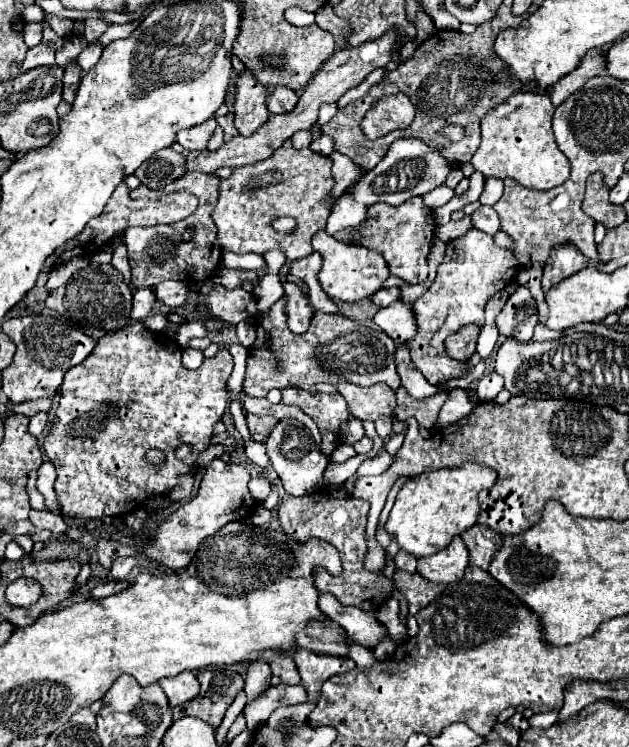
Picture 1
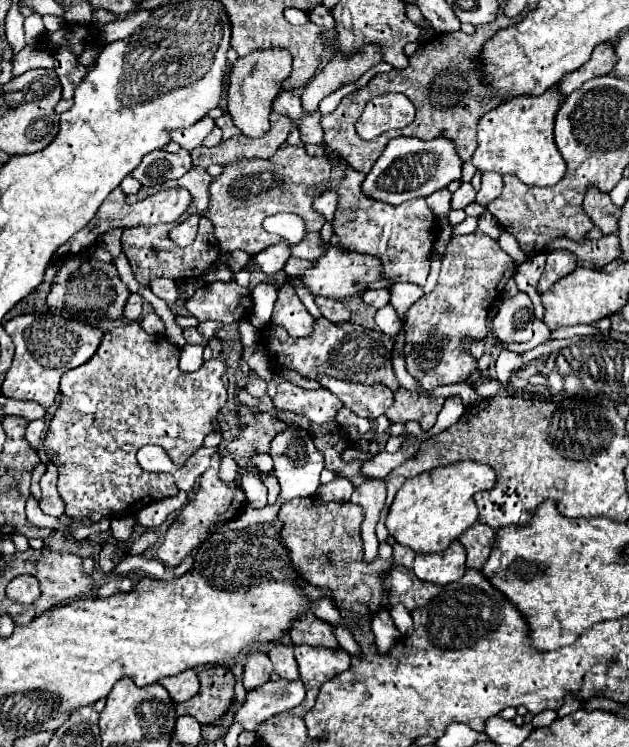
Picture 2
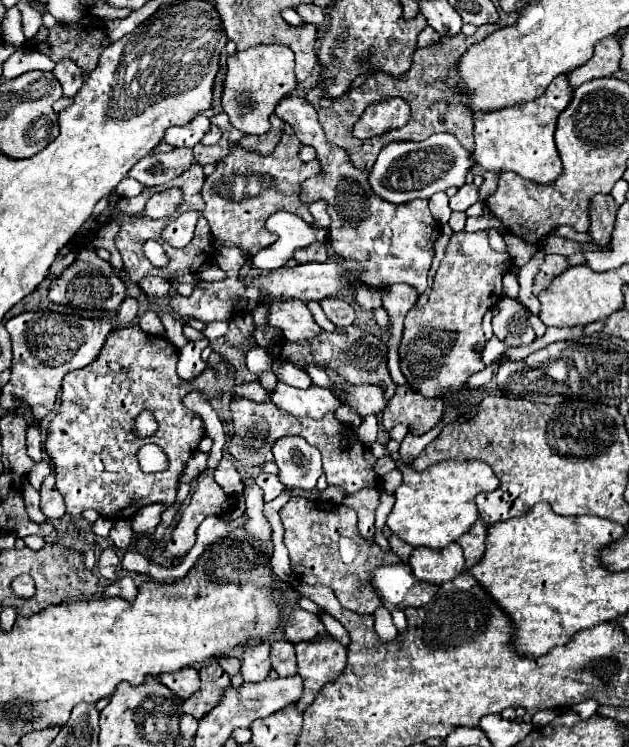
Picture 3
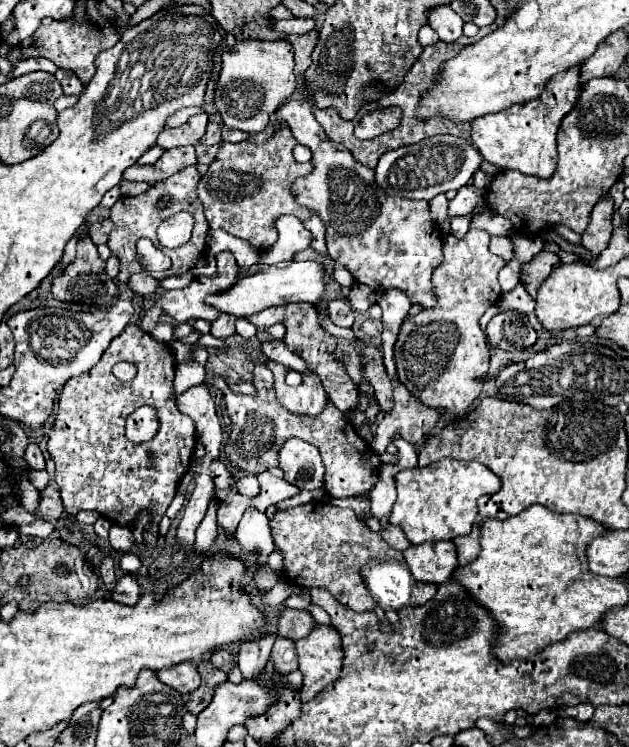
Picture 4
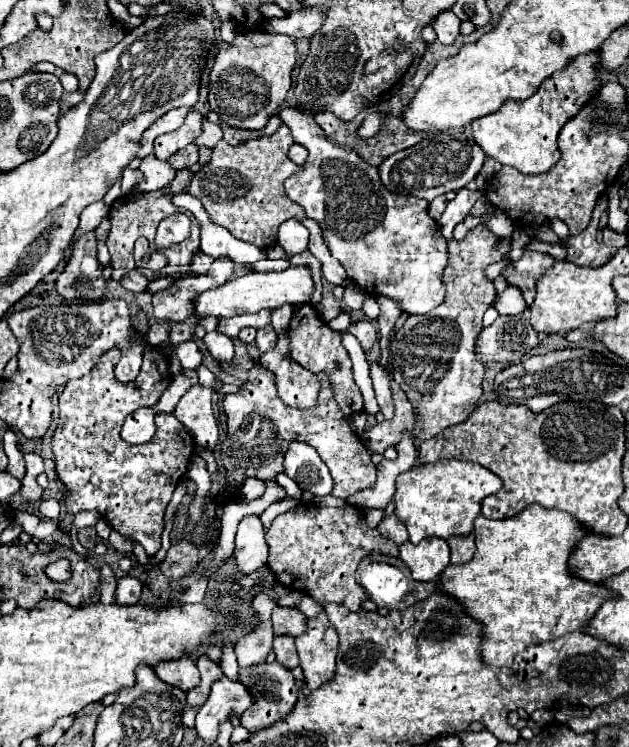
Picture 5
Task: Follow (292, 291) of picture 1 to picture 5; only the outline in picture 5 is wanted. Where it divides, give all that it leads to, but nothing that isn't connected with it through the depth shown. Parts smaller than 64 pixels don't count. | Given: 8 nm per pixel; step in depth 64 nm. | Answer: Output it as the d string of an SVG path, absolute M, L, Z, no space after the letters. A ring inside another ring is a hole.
M302 306L296 308L296 314L290 320L290 330L288 330L288 338L290 338L290 352L292 352L292 360L298 362L300 366L316 372L316 374L326 374L328 382L334 390L334 398L342 410L342 414L350 416L354 412L362 412L364 402L362 402L362 394L352 378L352 362L350 356L346 352L346 348L342 346L340 334L330 330L328 324L324 324L310 306Z

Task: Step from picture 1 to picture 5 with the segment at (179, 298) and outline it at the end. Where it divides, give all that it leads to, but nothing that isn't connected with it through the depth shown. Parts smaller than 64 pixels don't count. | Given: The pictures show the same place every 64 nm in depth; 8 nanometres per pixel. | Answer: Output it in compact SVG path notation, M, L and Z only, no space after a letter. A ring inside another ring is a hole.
M132 270L132 272L122 280L122 286L124 286L126 290L132 290L134 294L148 292L148 284L150 284L150 280L144 276L142 270Z

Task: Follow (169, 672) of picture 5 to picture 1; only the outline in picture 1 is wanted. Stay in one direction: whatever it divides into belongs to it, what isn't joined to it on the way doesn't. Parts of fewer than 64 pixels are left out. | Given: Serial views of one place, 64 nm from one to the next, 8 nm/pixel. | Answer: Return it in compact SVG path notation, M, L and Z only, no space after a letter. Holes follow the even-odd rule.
M182 672L174 678L164 678L158 684L166 692L172 708L178 704L184 704L188 700L194 700L200 694L200 684L198 684L194 672Z

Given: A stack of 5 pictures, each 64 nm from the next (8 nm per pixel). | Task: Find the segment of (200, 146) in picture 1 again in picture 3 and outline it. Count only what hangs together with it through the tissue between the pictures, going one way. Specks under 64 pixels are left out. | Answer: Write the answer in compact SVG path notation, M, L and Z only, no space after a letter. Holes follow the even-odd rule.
M200 114L200 116L196 116L196 120L192 120L192 124L168 128L164 140L172 146L194 148L208 130L210 130L210 120L204 114Z

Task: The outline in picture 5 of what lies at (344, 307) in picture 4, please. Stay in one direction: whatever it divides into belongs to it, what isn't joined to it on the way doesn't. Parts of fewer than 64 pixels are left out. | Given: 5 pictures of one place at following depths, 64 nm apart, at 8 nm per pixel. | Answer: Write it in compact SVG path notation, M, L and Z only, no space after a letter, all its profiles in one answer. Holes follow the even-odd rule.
M342 310L334 320L328 322L328 326L330 326L332 330L338 330L338 332L340 332L340 330L346 330L350 324L352 324L352 316L350 316L350 312L344 312L344 310Z

